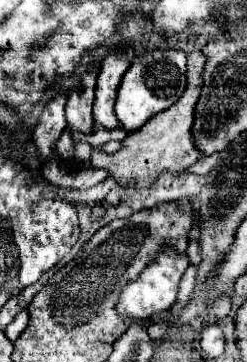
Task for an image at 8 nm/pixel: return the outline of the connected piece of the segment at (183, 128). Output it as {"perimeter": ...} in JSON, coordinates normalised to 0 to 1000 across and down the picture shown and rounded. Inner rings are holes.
{"perimeter":[[[773,146],[757,157],[757,240],[717,285],[700,285],[676,307],[652,307],[619,329],[603,329],[571,356],[547,367],[522,367],[514,384],[498,390],[498,412],[441,428],[385,406],[368,428],[368,456],[377,461],[417,461],[433,467],[457,489],[474,489],[490,506],[522,511],[547,506],[555,517],[603,517],[611,500],[660,478],[668,467],[741,478],[749,461],[781,456],[798,439],[814,439],[814,417],[798,412],[773,351],[789,334],[789,290],[822,240],[822,180],[830,157],[814,146]]]}

